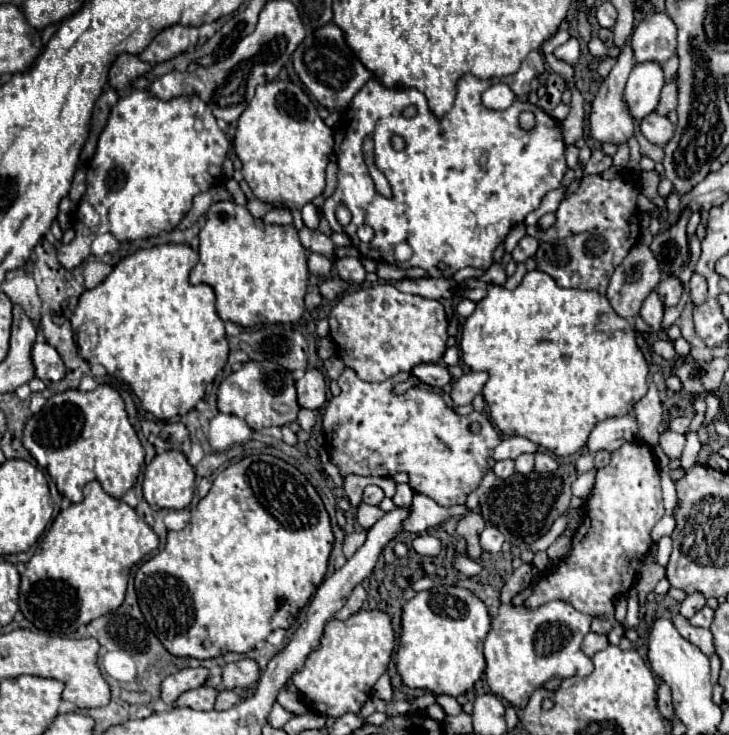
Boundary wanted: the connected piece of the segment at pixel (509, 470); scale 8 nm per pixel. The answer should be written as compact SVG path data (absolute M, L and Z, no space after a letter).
M500 460L492 470L498 478L508 478L514 474L514 460Z

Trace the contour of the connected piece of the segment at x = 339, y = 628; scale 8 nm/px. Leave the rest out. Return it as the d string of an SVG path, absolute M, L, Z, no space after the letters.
M360 610L348 620L332 618L320 638L320 646L308 654L304 666L292 674L304 704L318 714L340 718L346 712L360 712L376 680L388 670L394 652L394 628L384 610Z

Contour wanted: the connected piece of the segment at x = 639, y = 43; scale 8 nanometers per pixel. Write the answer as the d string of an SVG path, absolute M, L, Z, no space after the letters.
M666 12L646 16L632 34L636 62L668 62L676 54L676 26Z

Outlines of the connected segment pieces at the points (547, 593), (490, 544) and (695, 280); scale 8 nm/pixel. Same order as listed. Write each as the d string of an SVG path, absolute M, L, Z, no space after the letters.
M626 442L612 452L608 466L596 472L594 490L586 504L582 526L574 532L572 550L554 572L544 572L534 594L524 602L530 608L550 600L564 600L584 614L594 614L594 632L608 634L614 626L614 598L636 582L642 558L650 548L650 530L662 518L660 472L648 444Z
M486 526L484 532L480 534L480 546L486 550L486 552L500 552L502 548L502 542L504 542L504 536L494 528L494 526Z
M692 274L690 282L686 284L686 292L688 292L690 300L692 300L696 306L698 306L698 304L702 304L702 302L706 300L706 296L708 296L706 280L704 280L700 274Z

